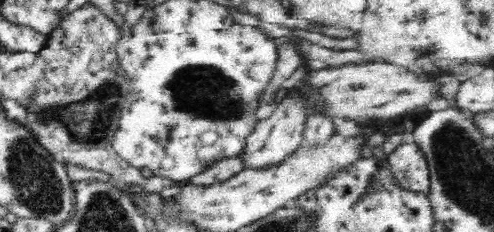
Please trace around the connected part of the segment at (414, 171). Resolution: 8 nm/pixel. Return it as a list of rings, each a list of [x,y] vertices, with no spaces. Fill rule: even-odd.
[[[393,130],[389,144],[388,167],[392,175],[402,186],[413,191],[429,189],[429,167],[426,156],[420,146],[413,141],[407,130]]]

